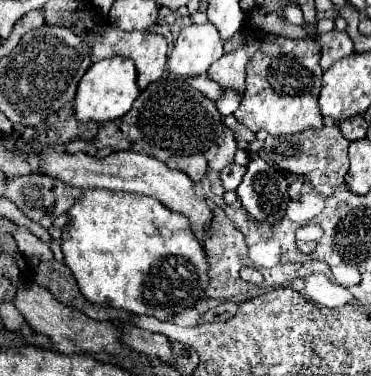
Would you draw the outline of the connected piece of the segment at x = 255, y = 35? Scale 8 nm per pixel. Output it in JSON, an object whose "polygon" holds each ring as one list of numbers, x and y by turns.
{"polygon":[[248,19,244,21,242,31,248,35,248,39,238,49,222,55,220,61,212,63,206,73,210,79,236,91,238,95,244,95,244,71,246,71,246,65,252,61,252,55,256,55,256,51,260,51,262,45,270,43,276,37,276,35,260,37,260,29,252,27]]}

